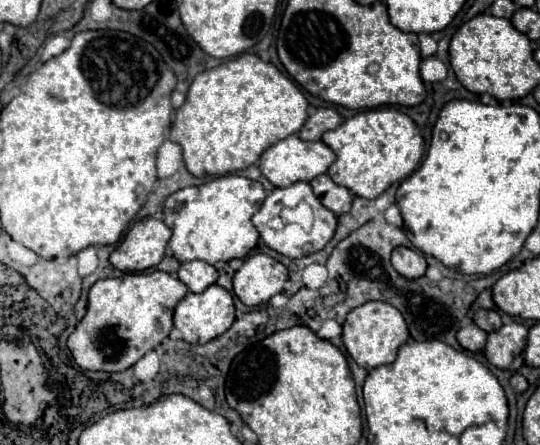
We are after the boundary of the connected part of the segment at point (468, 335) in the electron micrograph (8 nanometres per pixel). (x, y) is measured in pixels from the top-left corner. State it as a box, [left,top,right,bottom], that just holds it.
[456,323,486,353]

